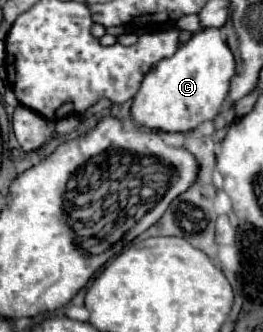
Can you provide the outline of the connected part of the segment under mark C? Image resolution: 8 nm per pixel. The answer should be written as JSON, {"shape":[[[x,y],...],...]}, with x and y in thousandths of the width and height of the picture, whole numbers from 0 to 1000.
{"shape":[[[829,84],[753,90],[677,157],[608,181],[548,229],[532,271],[510,289],[494,343],[510,373],[616,398],[722,398],[760,367],[814,361],[844,307],[867,289],[867,259],[890,229],[890,169],[844,120]]]}

